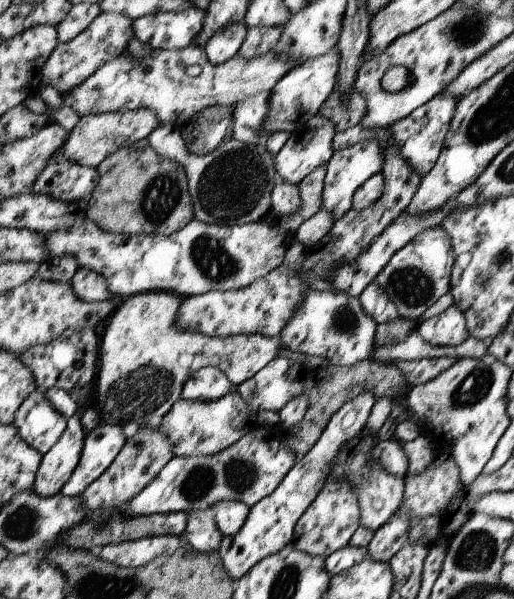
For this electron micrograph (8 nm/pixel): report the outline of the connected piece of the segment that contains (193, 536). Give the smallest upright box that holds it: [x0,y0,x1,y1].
[184,511,223,553]

